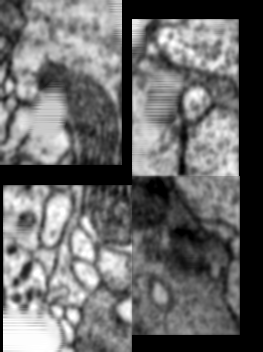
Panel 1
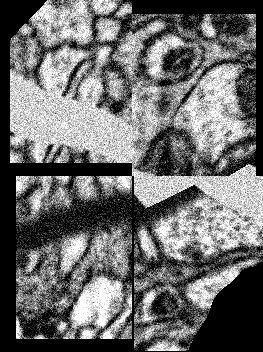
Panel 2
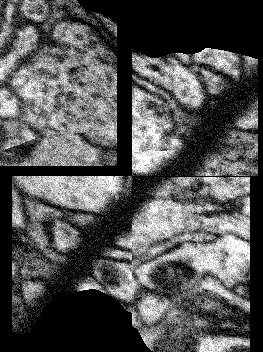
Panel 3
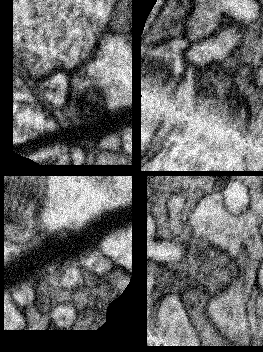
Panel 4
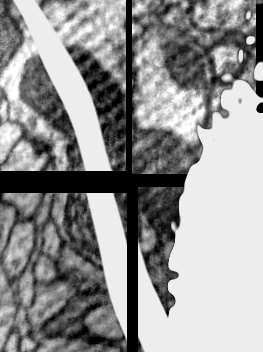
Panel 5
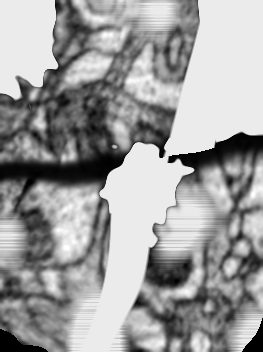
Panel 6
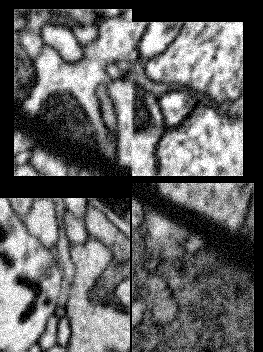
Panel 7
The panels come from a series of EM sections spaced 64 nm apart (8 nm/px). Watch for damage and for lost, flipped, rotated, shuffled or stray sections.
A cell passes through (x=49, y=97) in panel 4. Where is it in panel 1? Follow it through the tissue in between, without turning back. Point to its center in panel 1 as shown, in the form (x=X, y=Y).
(x=197, y=101)

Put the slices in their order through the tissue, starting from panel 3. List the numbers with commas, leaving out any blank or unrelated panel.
3, 2, 6, 4, 7, 5, 1

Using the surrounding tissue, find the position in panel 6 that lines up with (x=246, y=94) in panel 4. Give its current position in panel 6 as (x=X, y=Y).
(x=109, y=90)

